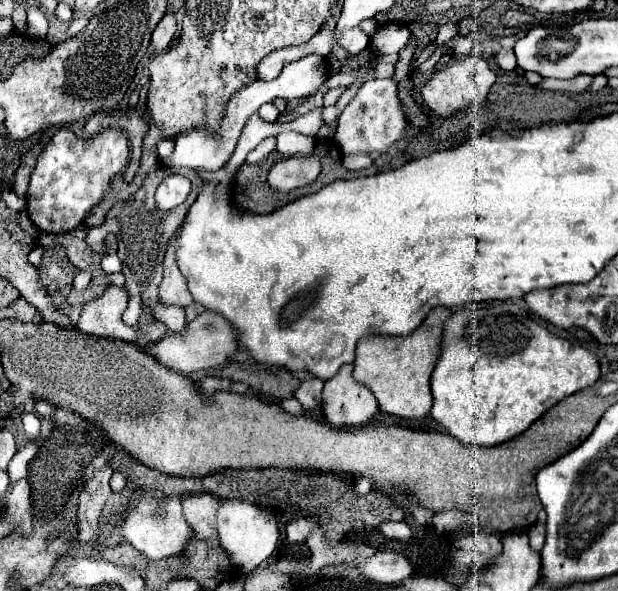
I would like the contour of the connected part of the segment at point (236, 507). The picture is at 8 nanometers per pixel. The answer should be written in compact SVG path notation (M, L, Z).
M226 498L218 502L218 536L220 536L220 546L230 554L232 562L242 570L242 572L252 572L258 568L264 560L268 560L278 544L280 530L276 522L276 514L272 508L260 508L252 502L236 500L236 498Z

